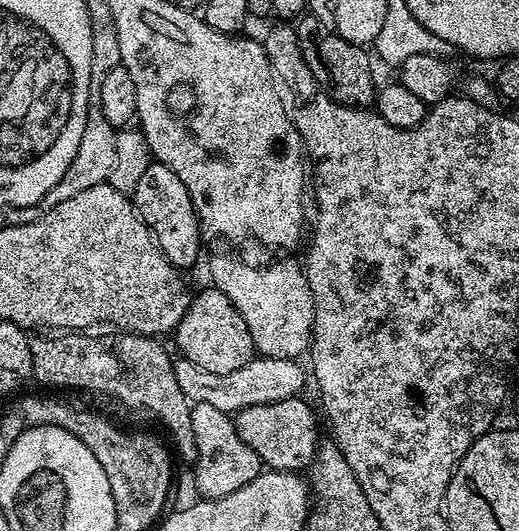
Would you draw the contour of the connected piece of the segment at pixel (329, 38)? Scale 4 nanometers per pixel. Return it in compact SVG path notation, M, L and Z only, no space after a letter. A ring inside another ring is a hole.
M312 16L302 17L295 29L303 60L307 60L307 68L311 68L313 79L324 93L344 106L369 108L374 105L379 86L373 83L373 66L362 47L343 40L330 27Z

